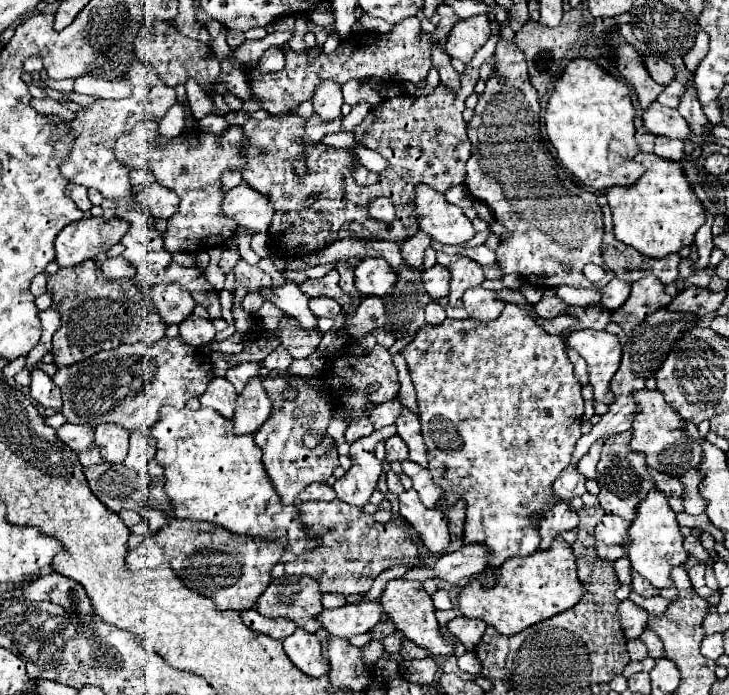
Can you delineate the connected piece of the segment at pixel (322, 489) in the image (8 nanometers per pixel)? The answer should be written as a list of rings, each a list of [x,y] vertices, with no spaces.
[[[315,482],[299,492],[299,500],[335,500],[335,490],[323,482]]]

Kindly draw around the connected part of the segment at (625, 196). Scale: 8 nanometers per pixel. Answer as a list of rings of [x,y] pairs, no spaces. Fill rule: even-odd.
[[[639,152],[635,160],[647,168],[637,184],[613,186],[605,192],[607,204],[613,212],[615,238],[651,258],[663,258],[667,254],[679,252],[683,246],[693,244],[695,232],[705,222],[705,210],[687,182],[681,164],[645,152]]]

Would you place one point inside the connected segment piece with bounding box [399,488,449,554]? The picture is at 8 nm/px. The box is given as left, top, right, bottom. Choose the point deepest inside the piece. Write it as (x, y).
(432, 525)

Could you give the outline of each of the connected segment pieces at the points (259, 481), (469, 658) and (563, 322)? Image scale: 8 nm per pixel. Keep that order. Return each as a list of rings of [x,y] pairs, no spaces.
[[[161,408],[159,420],[151,426],[157,440],[155,460],[165,468],[165,494],[173,506],[175,518],[203,520],[225,530],[261,540],[297,540],[307,538],[303,524],[295,520],[295,506],[283,508],[275,488],[267,480],[261,464],[261,452],[253,436],[235,436],[231,420],[211,408],[177,410]]]
[[[467,651],[463,656],[458,658],[457,664],[461,670],[469,672],[470,674],[481,673],[481,662],[479,662],[479,659],[473,652]]]
[[[563,314],[563,316],[557,316],[555,320],[539,320],[539,322],[547,328],[547,332],[551,332],[551,334],[563,334],[565,330],[571,330],[577,320],[573,316]]]

